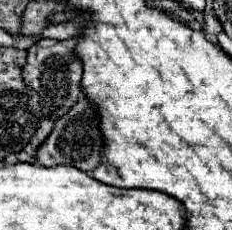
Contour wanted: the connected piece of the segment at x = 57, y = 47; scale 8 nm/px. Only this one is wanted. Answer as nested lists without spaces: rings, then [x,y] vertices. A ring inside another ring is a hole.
[[[72,37],[66,41],[40,39],[34,47],[28,49],[28,63],[22,69],[24,83],[40,95],[42,115],[46,119],[56,121],[62,115],[66,115],[72,109],[72,105],[78,101],[78,95],[82,93],[82,89],[80,89],[82,65],[78,59],[72,57],[72,49],[74,49],[76,41],[78,41],[78,37]]]

